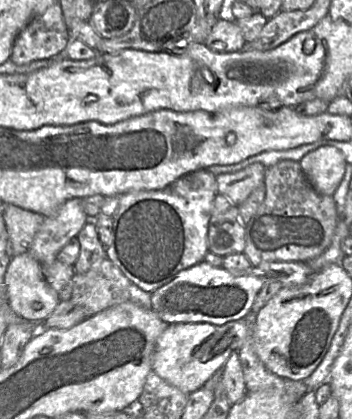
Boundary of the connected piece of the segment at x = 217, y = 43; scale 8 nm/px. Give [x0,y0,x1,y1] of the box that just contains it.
[204,19,246,53]

